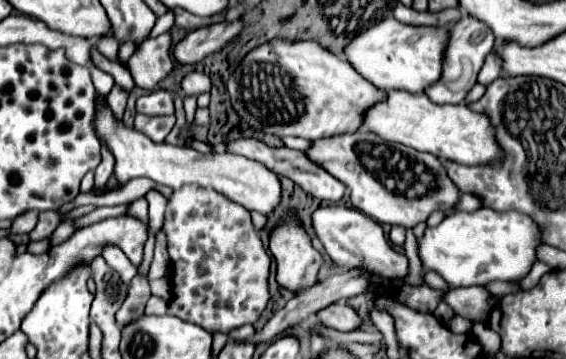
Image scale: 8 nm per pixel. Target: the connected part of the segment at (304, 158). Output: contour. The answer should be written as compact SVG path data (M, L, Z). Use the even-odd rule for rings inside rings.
M238 139L238 141L228 141L226 143L226 151L234 153L234 155L242 155L254 161L260 161L262 165L266 165L270 171L278 173L278 175L286 175L290 177L296 185L300 185L306 193L318 197L318 199L326 199L326 201L340 201L344 195L344 183L340 183L336 177L332 177L324 167L320 167L318 163L310 161L310 157L304 151L296 151L296 149L288 149L288 147L280 147L280 149L272 149L268 145L264 145L258 139Z

